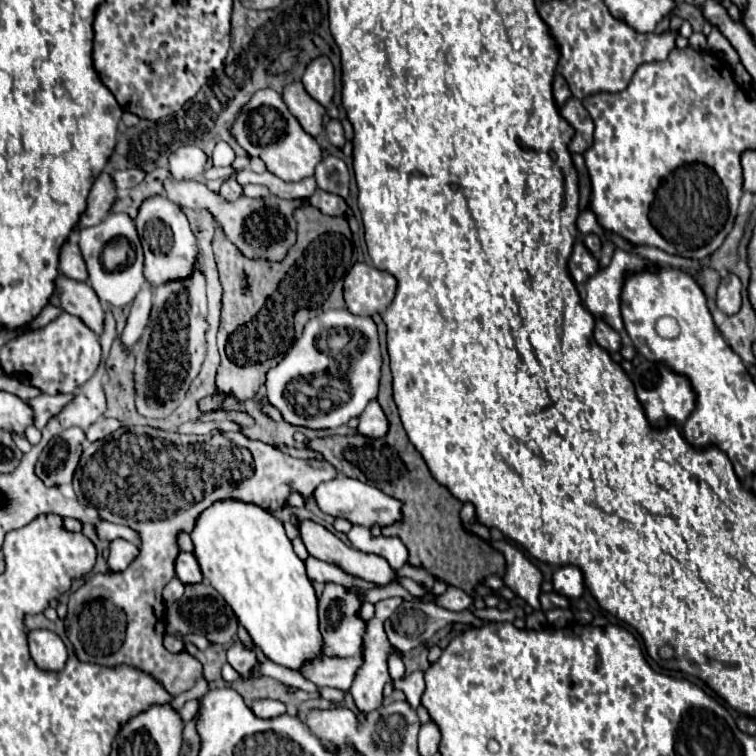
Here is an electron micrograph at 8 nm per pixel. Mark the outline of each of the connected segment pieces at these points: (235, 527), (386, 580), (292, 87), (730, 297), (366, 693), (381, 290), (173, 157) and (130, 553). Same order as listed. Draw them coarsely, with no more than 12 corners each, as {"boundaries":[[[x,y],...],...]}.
{"boundaries":[[[222,500],[190,536],[266,658],[324,656],[314,586],[274,514]],[[302,522],[308,554],[378,588],[398,580],[382,556],[346,546],[330,530]],[[300,80],[284,86],[282,98],[302,128],[318,136],[324,106]],[[730,272],[718,286],[716,306],[724,314],[740,310],[742,282]],[[402,598],[376,604],[368,620],[364,664],[350,688],[360,714],[382,706],[390,680],[388,657],[396,650],[383,629],[384,620]],[[368,264],[344,278],[352,314],[382,314],[396,278]],[[182,146],[170,154],[176,180],[204,174],[208,156],[198,146]],[[116,538],[110,542],[110,570],[124,570],[138,556],[138,546]]]}

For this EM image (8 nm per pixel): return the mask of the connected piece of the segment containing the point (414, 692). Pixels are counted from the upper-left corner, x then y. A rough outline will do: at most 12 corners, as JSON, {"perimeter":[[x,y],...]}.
{"perimeter":[[412,672],[394,680],[394,688],[404,690],[406,700],[418,708],[426,690],[424,672]]}

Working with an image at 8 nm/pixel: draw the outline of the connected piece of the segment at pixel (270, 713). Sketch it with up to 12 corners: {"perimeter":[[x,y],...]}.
{"perimeter":[[254,700],[250,710],[258,718],[276,718],[286,712],[278,700]]}

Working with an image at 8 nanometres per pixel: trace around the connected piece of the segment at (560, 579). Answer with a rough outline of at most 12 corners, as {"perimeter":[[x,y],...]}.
{"perimeter":[[578,566],[554,572],[554,590],[566,598],[580,598],[584,580]]}

